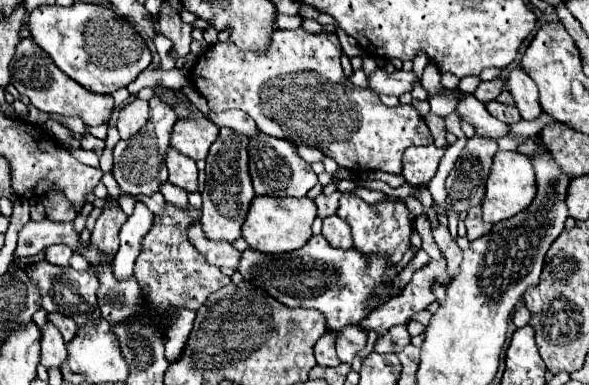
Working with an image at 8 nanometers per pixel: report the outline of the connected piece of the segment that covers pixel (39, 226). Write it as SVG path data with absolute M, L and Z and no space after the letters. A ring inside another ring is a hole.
M48 220L28 222L20 230L16 256L28 258L28 256L34 256L44 246L52 246L52 244L66 244L78 250L80 254L84 254L88 262L92 262L92 250L88 250L88 246L80 246L78 232L74 232L72 224L60 224L60 222L48 222Z

